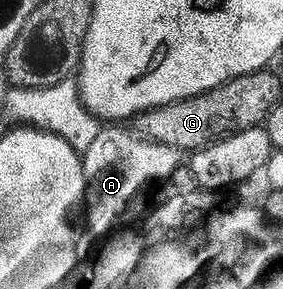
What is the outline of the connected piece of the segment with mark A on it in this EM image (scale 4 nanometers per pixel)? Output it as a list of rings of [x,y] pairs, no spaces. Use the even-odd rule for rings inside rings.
[[[102,126],[99,127],[96,138],[88,145],[88,150],[81,153],[82,169],[86,175],[86,198],[84,201],[84,216],[86,212],[86,224],[94,236],[109,237],[119,227],[117,225],[125,218],[126,212],[134,208],[134,203],[142,196],[142,191],[149,184],[158,184],[166,180],[178,168],[179,149],[161,144],[155,140],[148,140],[137,131],[129,132],[126,126]]]

